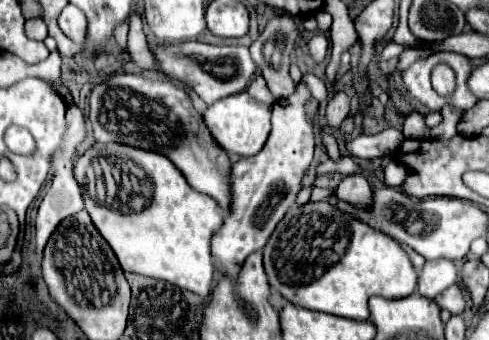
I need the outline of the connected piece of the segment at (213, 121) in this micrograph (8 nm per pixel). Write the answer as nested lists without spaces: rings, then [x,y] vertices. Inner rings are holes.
[[[242,91],[242,93],[224,97],[218,103],[210,105],[208,111],[204,113],[204,123],[210,129],[216,143],[224,147],[226,153],[250,157],[250,155],[256,155],[264,147],[270,135],[270,111],[272,111],[272,105],[260,103],[252,99],[246,91]]]

